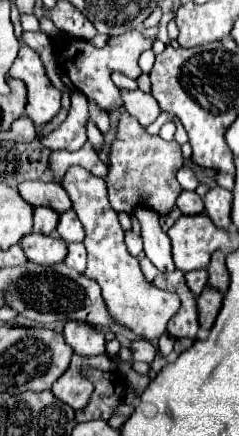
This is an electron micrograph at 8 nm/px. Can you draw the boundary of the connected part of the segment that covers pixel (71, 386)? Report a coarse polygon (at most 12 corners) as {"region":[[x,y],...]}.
{"region":[[75,354],[67,372],[53,384],[53,394],[81,410],[93,382],[81,372],[87,364],[113,370],[109,356]]}

